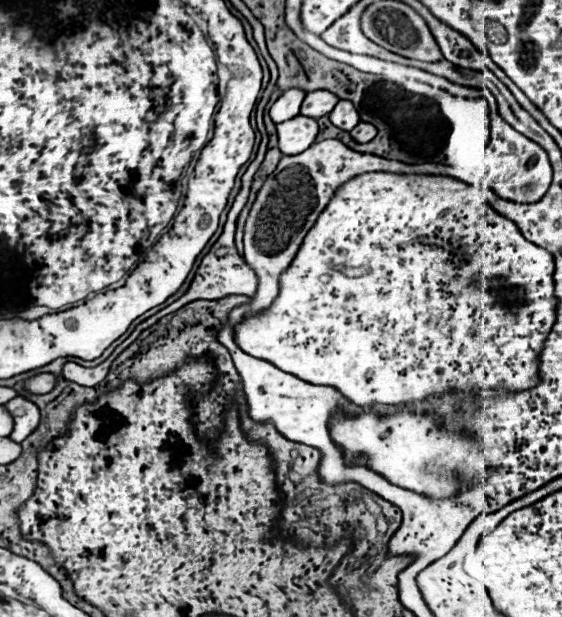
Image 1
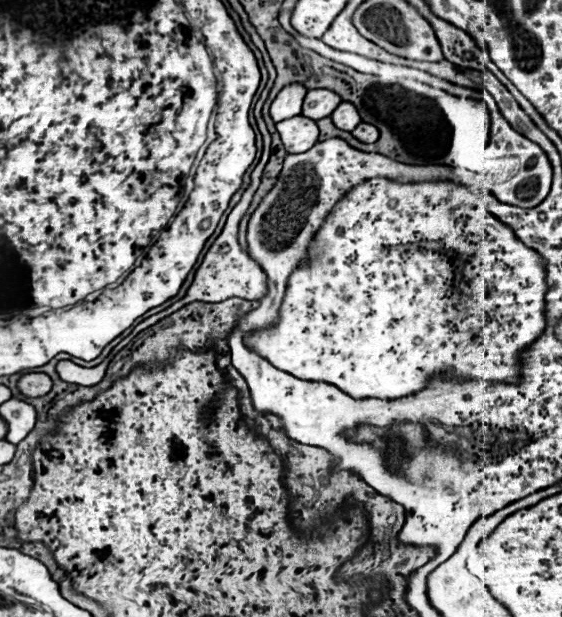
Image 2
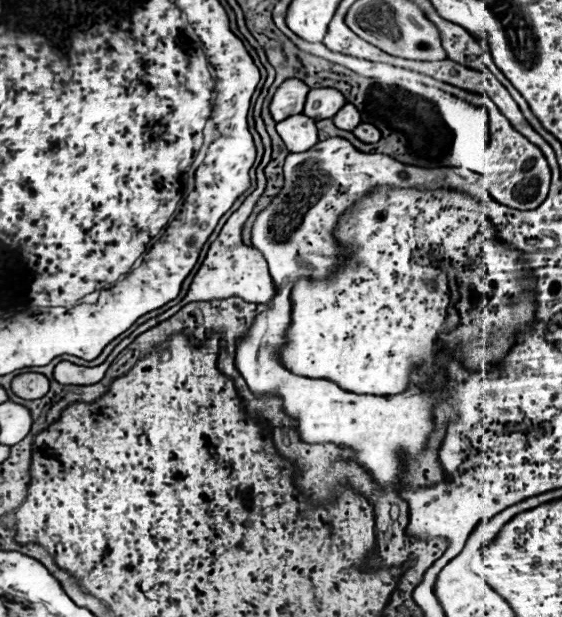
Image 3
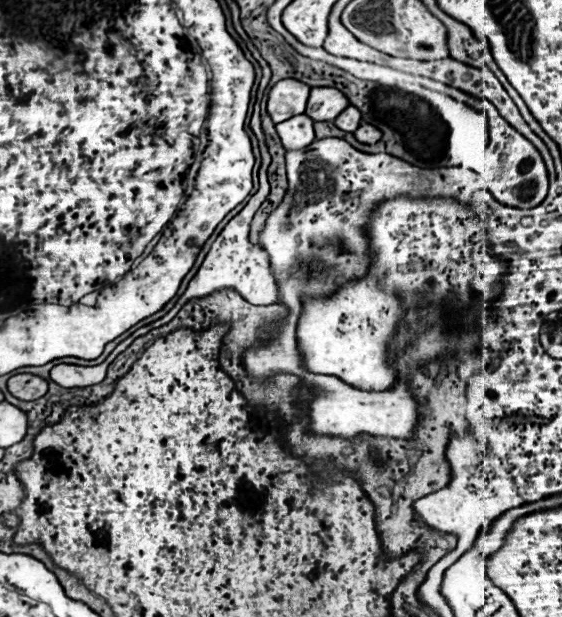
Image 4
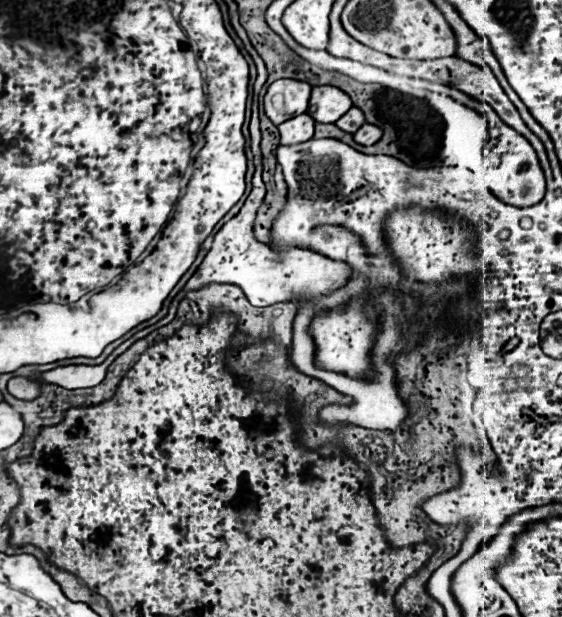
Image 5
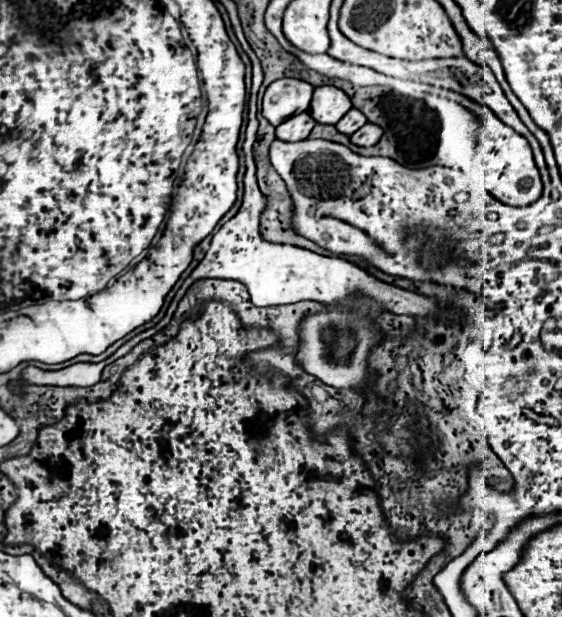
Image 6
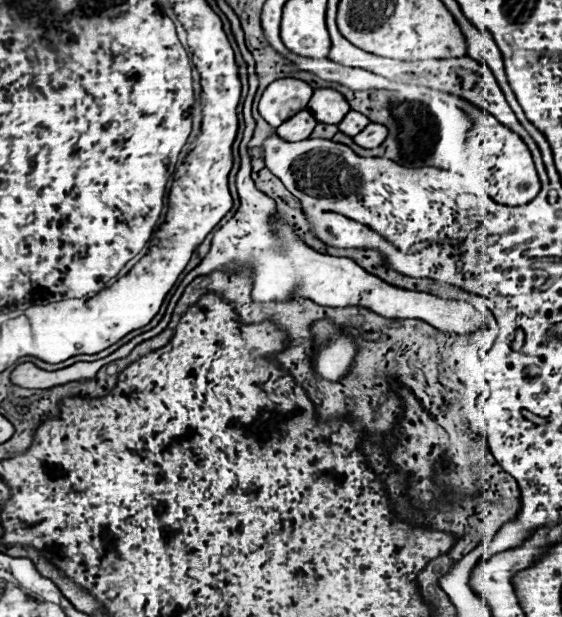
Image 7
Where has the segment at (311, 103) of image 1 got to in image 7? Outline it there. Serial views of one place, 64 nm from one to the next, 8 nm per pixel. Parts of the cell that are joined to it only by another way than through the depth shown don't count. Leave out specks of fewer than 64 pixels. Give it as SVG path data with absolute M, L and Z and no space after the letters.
M320 88L314 90L314 96L308 102L308 110L322 124L338 124L342 122L346 112L350 112L350 106L340 92L332 88Z

